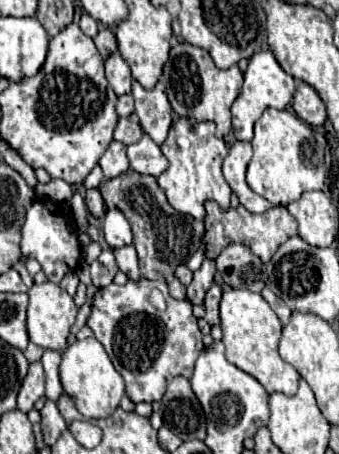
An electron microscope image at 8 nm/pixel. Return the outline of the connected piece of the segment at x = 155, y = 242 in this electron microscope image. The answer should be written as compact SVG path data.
M127 173L123 177L113 177L99 185L101 197L107 207L117 207L125 213L133 229L133 245L139 255L141 275L147 279L165 279L175 277L175 269L181 263L187 263L189 257L199 249L203 241L203 233L195 231L195 221L189 215L179 213L179 233L177 233L177 211L167 203L165 191L161 195L161 187L155 177Z

